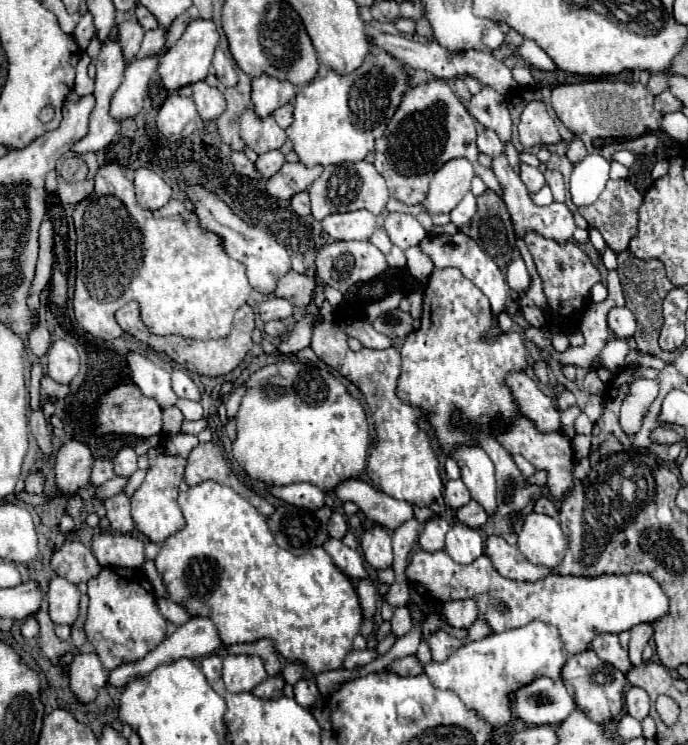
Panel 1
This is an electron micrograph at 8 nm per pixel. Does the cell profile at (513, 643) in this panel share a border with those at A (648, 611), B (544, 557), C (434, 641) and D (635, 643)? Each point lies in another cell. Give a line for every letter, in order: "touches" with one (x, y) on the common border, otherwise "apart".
A: touches (544, 623)
B: apart
C: touches (449, 655)
D: apart

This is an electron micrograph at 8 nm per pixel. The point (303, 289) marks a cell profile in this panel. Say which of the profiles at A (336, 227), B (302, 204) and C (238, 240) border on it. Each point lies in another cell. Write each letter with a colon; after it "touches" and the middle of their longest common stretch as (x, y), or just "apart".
A: apart
B: apart
C: touches (278, 280)

